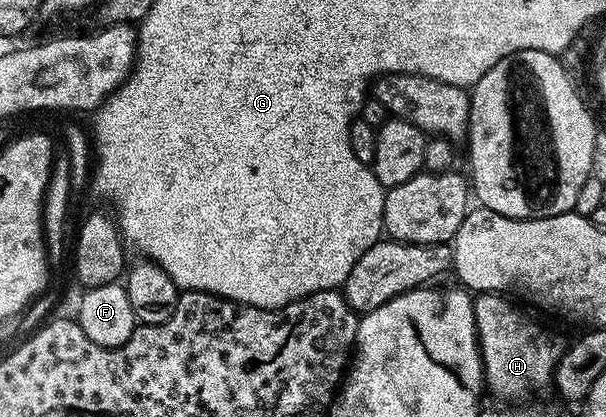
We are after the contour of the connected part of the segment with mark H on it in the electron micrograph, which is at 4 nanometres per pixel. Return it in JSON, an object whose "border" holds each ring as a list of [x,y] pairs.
{"border":[[[482,292],[471,301],[472,313],[476,316],[476,334],[478,337],[478,356],[482,361],[482,380],[500,400],[520,400],[539,388],[553,383],[556,367],[566,349],[566,340],[547,332],[532,316],[527,316],[507,295],[499,292]]]}

